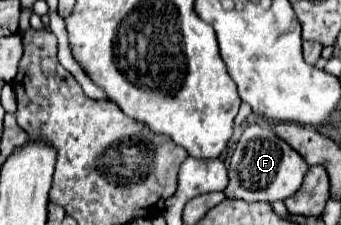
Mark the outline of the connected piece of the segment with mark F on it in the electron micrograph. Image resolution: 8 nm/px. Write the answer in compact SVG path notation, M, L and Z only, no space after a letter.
M251 124L241 134L235 152L229 162L229 184L223 190L227 198L237 198L245 202L273 202L273 200L285 200L291 194L295 194L303 182L303 176L307 172L307 162L297 154L289 144L281 138L277 138L275 130L269 126Z

